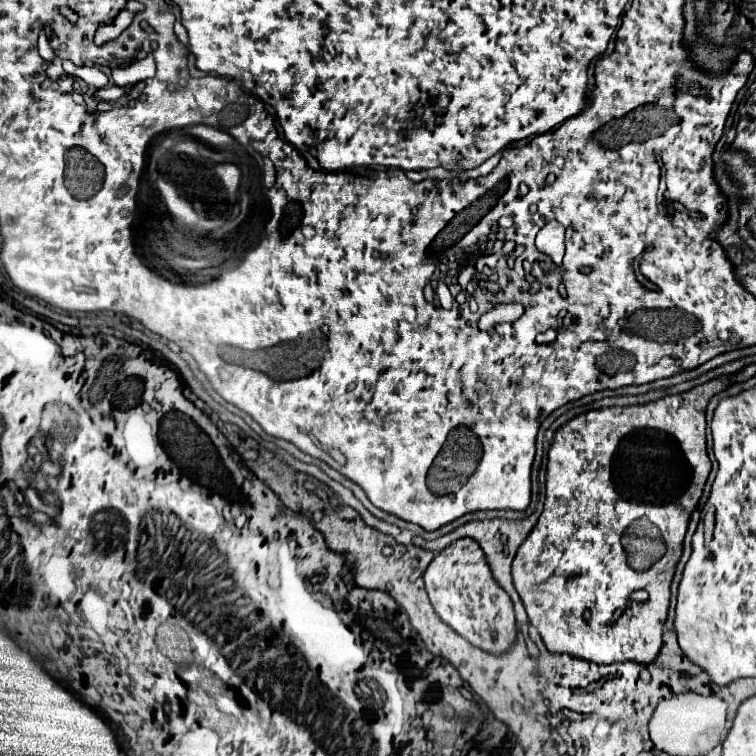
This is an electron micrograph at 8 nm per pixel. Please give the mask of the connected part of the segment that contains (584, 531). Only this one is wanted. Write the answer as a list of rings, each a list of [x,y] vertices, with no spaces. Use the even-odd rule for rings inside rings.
[[[729,375],[647,405],[589,411],[587,415],[583,413],[571,419],[555,433],[555,443],[547,455],[545,509],[513,561],[513,585],[527,609],[531,625],[539,629],[543,643],[551,653],[567,653],[591,663],[635,661],[649,665],[657,657],[663,623],[667,621],[669,585],[677,561],[681,559],[689,517],[711,471],[711,461],[705,449],[705,407],[713,395],[733,383],[735,379]],[[641,517],[649,519],[657,529],[663,529],[663,541],[667,545],[665,555],[647,571],[631,569],[621,545],[621,535],[627,525]],[[639,589],[647,591],[649,597],[645,601],[631,601],[631,595]],[[617,609],[621,615],[609,625]]]

